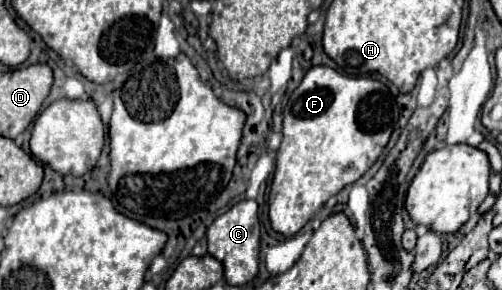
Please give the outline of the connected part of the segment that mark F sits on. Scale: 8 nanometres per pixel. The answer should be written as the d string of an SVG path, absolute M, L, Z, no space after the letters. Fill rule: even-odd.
M311 67L301 85L289 97L283 111L283 141L277 151L277 169L269 193L269 219L277 233L295 235L319 211L319 207L345 185L355 183L381 155L399 119L391 91L373 77L345 77L331 67Z

